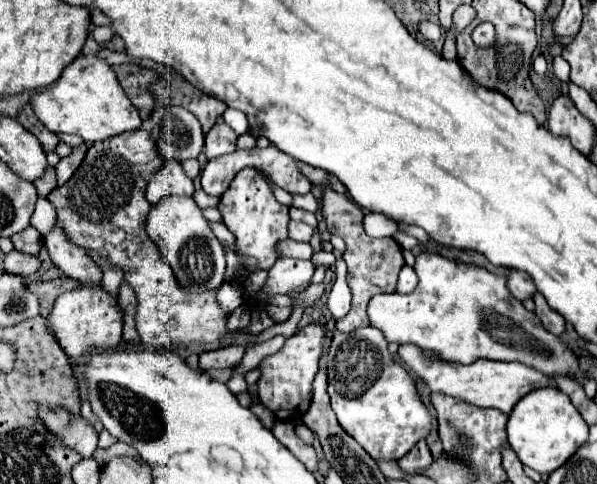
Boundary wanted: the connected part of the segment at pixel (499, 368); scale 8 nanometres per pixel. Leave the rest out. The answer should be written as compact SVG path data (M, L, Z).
M400 345L398 357L426 383L432 393L444 393L476 407L494 407L506 415L526 393L538 387L546 387L550 383L550 379L544 377L540 371L528 369L518 362L474 361L472 365L452 365L436 357L428 359L416 345Z

